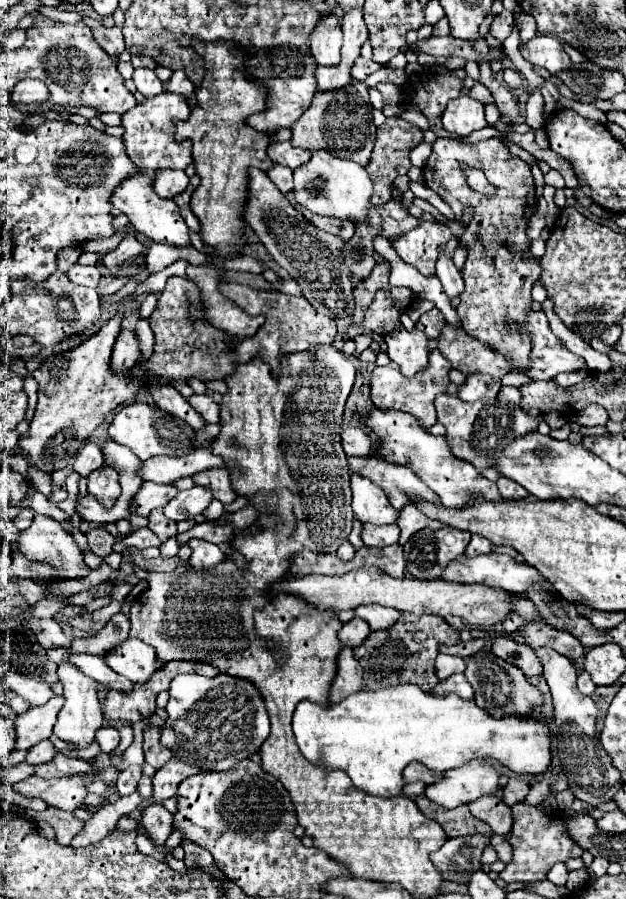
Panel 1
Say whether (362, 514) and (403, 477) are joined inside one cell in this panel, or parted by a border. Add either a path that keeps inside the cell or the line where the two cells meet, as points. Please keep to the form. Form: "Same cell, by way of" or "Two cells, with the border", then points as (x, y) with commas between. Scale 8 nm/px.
Two cells, with the border (351, 474), (362, 474), (366, 479), (373, 481), (380, 489), (384, 490), (391, 504), (399, 512)

